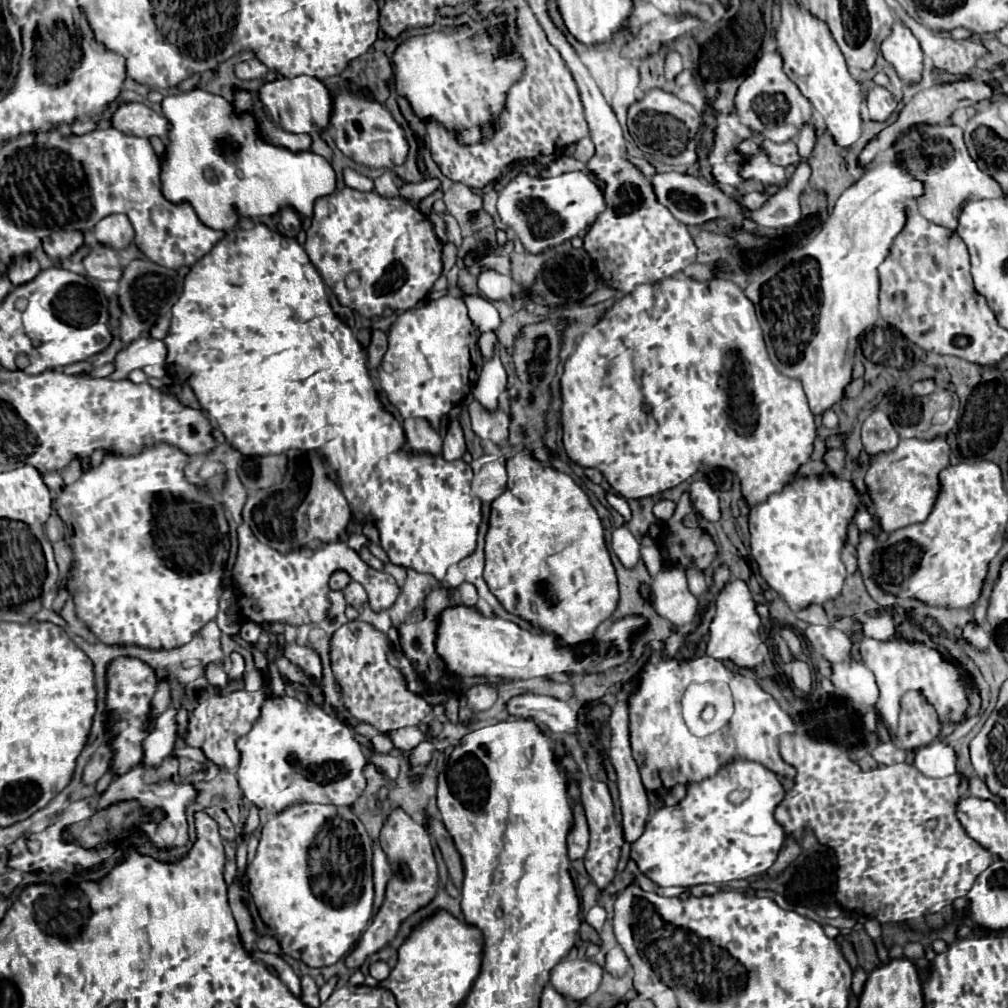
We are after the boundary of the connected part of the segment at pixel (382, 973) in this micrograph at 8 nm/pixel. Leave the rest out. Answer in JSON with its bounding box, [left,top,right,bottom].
[370,961,390,981]

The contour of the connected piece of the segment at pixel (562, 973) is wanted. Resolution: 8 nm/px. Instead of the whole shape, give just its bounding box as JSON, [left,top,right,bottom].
[550,959,602,1001]

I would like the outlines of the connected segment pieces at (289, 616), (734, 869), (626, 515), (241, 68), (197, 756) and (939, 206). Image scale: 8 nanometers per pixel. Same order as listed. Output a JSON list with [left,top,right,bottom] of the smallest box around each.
[[228,523,398,625],[630,759,786,887],[606,493,631,522],[234,57,268,81],[173,747,207,770],[892,125,1002,229]]

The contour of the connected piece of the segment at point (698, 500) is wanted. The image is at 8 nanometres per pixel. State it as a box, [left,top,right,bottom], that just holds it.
[690,479,720,521]

